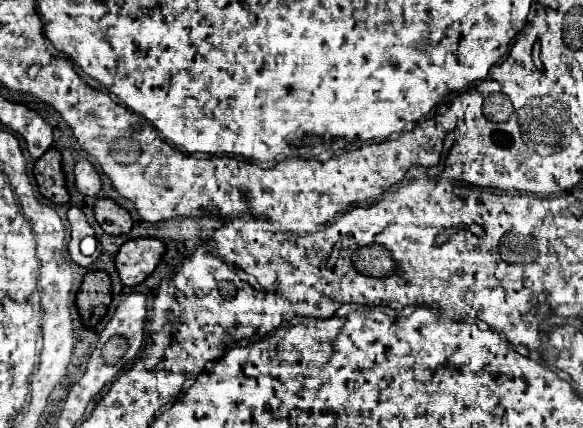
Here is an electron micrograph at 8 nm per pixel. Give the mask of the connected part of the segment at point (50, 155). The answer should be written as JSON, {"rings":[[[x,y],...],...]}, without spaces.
{"rings":[[[48,149],[36,163],[34,163],[34,175],[40,193],[50,199],[52,203],[68,203],[70,195],[66,189],[66,177],[62,171],[62,153],[58,149]]]}

